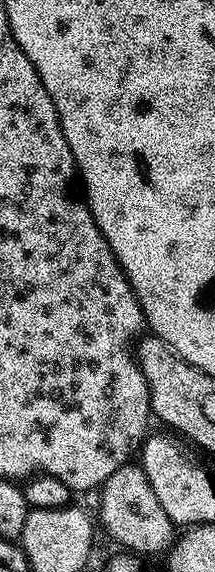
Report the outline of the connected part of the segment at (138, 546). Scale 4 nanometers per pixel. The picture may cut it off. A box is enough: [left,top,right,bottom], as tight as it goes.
[100,462,176,554]

